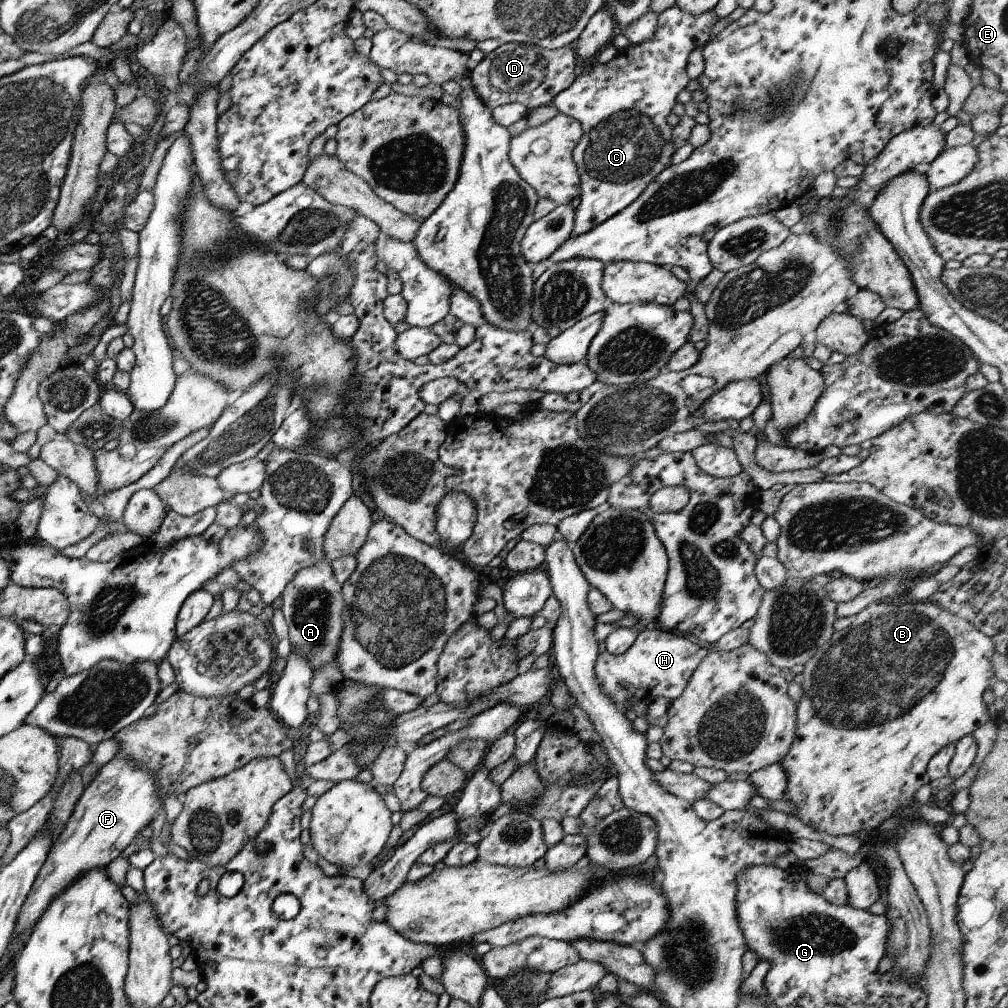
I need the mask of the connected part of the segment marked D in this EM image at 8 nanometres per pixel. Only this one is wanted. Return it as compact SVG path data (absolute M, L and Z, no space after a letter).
M501 43L471 68L470 87L491 112L496 106L521 103L527 110L547 105L551 99L565 90L573 81L575 54L569 46L547 50L532 44Z

